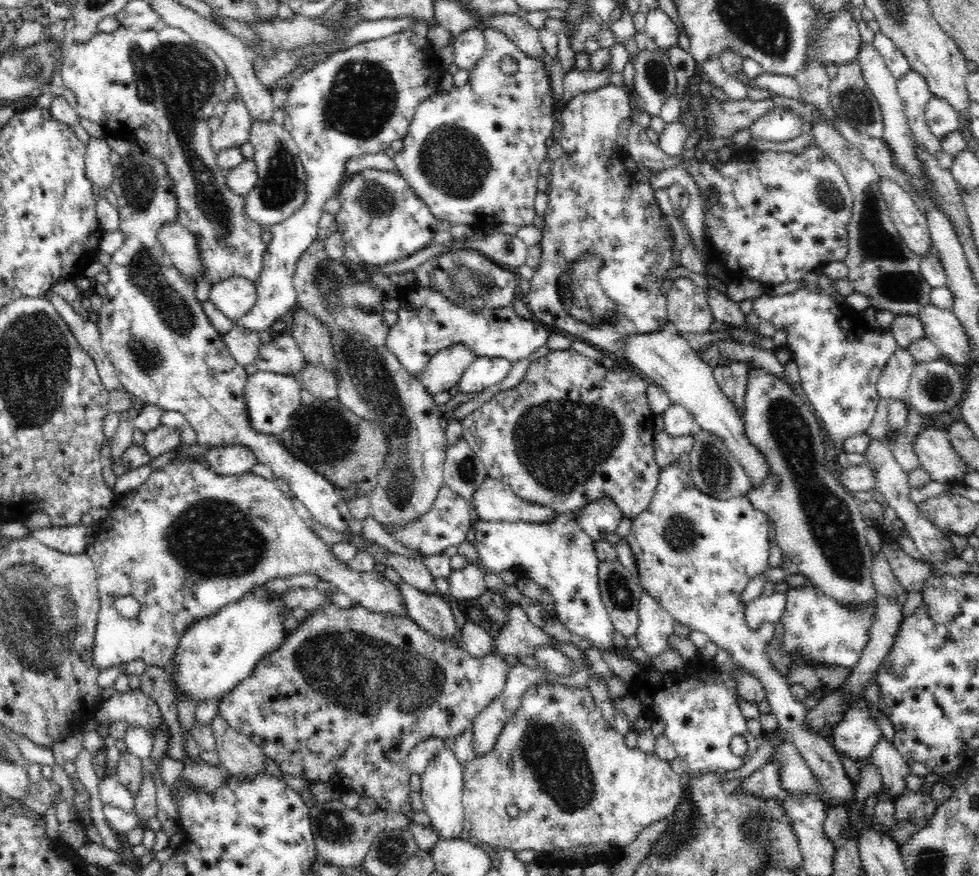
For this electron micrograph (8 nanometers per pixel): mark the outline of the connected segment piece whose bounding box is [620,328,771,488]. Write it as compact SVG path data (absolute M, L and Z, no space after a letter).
M661 329L644 334L628 334L624 336L624 344L620 344L624 356L632 366L638 367L644 378L652 379L660 388L666 391L671 404L685 408L694 417L698 428L710 432L722 439L726 448L744 468L750 478L752 488L759 488L771 474L767 459L760 449L752 444L746 435L745 422L732 400L720 390L713 370L706 361L698 355L688 341L675 331Z

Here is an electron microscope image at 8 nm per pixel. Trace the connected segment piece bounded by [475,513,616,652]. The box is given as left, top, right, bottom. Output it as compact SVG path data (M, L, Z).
M570 515L557 516L545 524L524 522L483 522L476 524L477 567L499 575L504 570L520 572L527 570L533 580L550 592L556 601L556 616L582 639L603 651L616 647L613 644L614 625L610 620L601 596L599 564L594 551L595 542L582 528L570 520Z

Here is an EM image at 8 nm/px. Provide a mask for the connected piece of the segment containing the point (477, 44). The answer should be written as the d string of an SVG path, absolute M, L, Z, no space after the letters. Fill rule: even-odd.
M468 28L458 35L452 55L458 69L470 70L478 64L485 52L485 36L481 28Z

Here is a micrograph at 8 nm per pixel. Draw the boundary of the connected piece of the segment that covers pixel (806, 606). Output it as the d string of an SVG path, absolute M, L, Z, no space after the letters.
M814 585L811 588L791 588L785 596L787 602L780 620L784 634L778 649L788 656L786 662L790 662L790 665L824 663L853 669L868 642L868 634L877 610L874 600L868 604L860 604L858 608L843 606Z

